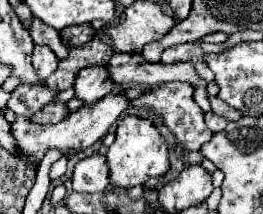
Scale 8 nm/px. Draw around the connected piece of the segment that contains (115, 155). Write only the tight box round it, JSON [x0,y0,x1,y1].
[107,116,169,188]

